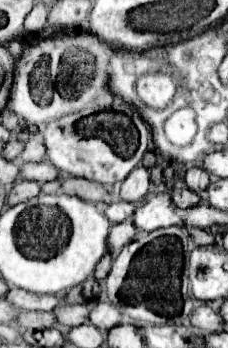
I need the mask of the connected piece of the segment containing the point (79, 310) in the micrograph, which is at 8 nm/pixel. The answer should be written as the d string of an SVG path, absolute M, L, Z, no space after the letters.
M62 305L54 309L58 317L58 329L70 329L88 321L88 305Z

